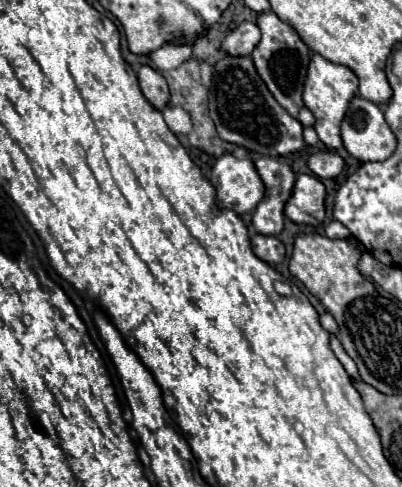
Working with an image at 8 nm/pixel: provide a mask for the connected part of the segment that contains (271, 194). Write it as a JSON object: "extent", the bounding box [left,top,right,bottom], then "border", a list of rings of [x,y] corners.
{"extent":[252,157,294,235],"border":[[[254,157],[256,171],[266,187],[264,199],[252,215],[252,225],[260,235],[278,235],[284,227],[284,203],[294,187],[294,171],[272,157]]]}

